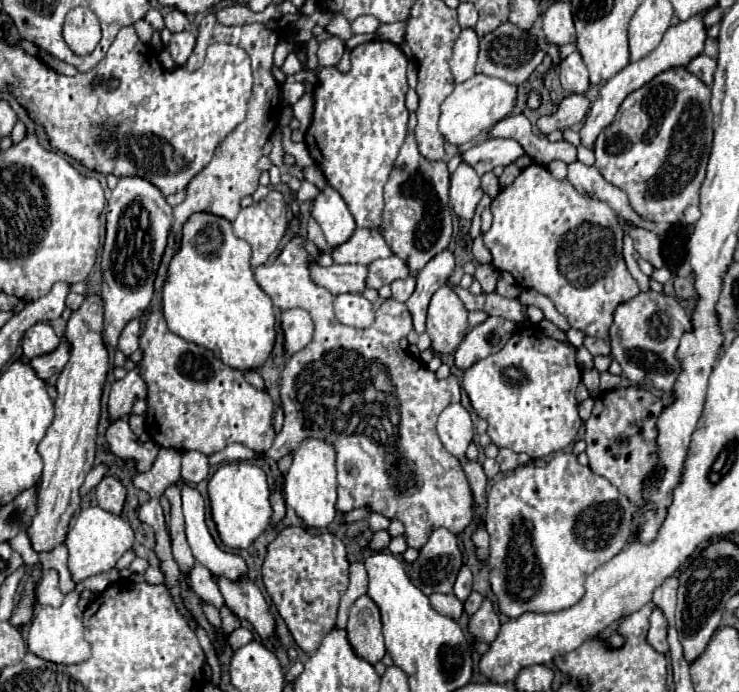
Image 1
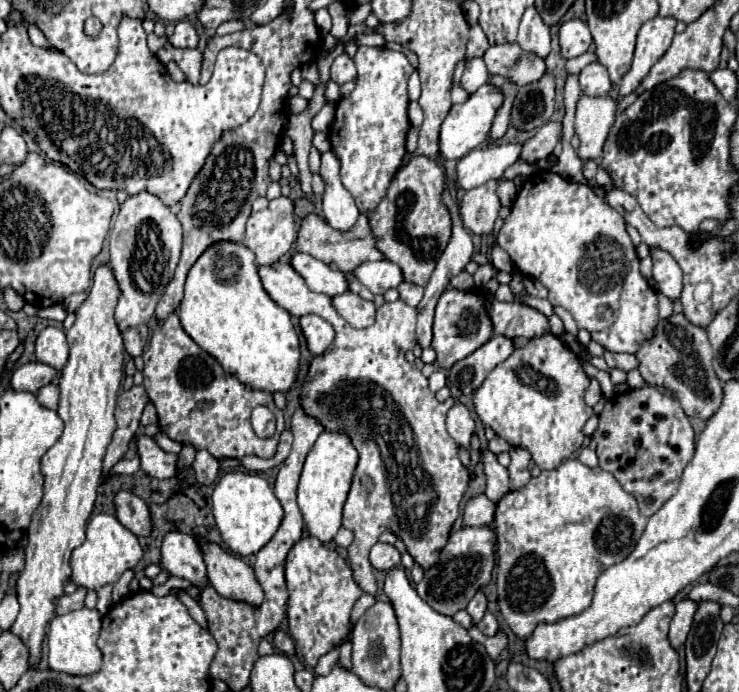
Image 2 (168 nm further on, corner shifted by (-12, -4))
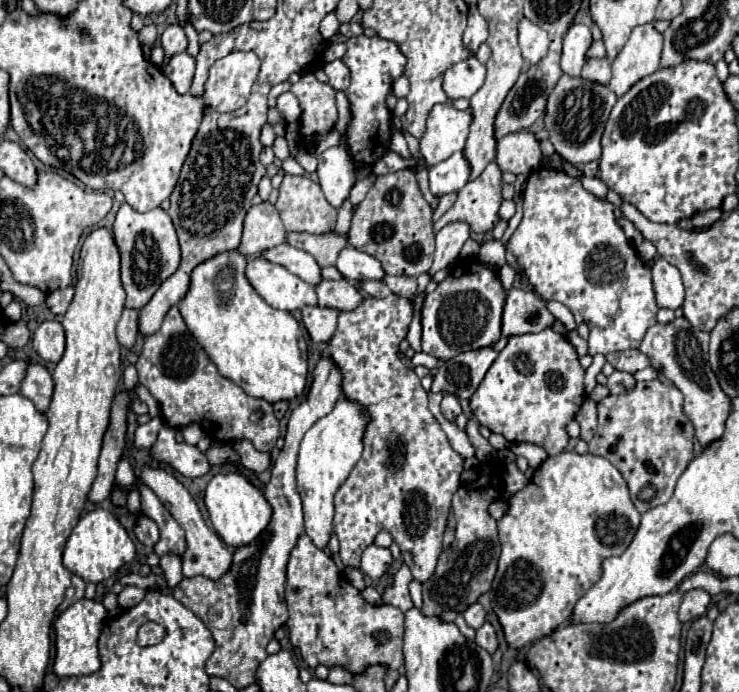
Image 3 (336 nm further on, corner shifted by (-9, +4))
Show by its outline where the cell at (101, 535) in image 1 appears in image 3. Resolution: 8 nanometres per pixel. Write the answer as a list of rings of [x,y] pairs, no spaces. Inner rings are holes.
[[[95,508],[87,512],[79,524],[73,528],[65,552],[63,552],[63,564],[71,574],[81,576],[85,582],[99,584],[101,580],[113,576],[123,564],[131,562],[135,558],[135,544],[125,532],[123,524],[113,516],[113,512]]]

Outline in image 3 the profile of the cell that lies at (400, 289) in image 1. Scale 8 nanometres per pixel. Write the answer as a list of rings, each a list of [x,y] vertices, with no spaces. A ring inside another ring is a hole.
[[[385,276],[383,282],[391,288],[393,294],[403,298],[411,298],[417,292],[417,278],[411,276]]]

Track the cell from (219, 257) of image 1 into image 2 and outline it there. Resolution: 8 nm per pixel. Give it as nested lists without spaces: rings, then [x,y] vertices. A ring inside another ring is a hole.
[[[212,244],[196,260],[188,272],[178,316],[188,336],[244,386],[270,394],[286,394],[296,382],[300,370],[298,334],[290,322],[290,314],[264,292],[254,252],[244,244]]]

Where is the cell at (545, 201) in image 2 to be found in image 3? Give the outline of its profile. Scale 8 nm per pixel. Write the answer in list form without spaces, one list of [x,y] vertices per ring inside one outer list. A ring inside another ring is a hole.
[[[539,168],[527,178],[523,192],[523,220],[511,236],[507,248],[515,254],[533,290],[541,294],[543,300],[557,300],[565,304],[575,316],[575,322],[585,322],[589,326],[591,356],[639,348],[647,328],[657,322],[657,302],[651,284],[651,272],[639,260],[635,248],[625,238],[623,228],[617,224],[615,206],[587,192],[577,178],[563,170]],[[613,304],[619,304],[617,316],[613,316]]]

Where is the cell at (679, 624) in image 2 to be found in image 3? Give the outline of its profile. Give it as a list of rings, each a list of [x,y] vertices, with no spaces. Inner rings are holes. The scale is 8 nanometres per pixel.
[[[689,590],[683,596],[681,608],[679,608],[679,620],[681,622],[689,622],[695,620],[697,616],[707,612],[707,606],[711,602],[711,596],[705,590]]]

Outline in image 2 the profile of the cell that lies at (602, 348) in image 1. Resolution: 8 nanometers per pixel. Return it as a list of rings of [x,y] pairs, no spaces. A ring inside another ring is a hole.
[[[606,352],[604,354],[604,360],[610,368],[618,368],[618,370],[624,370],[624,372],[630,372],[634,368],[638,368],[638,360],[636,356],[632,354],[614,354],[614,352]]]

